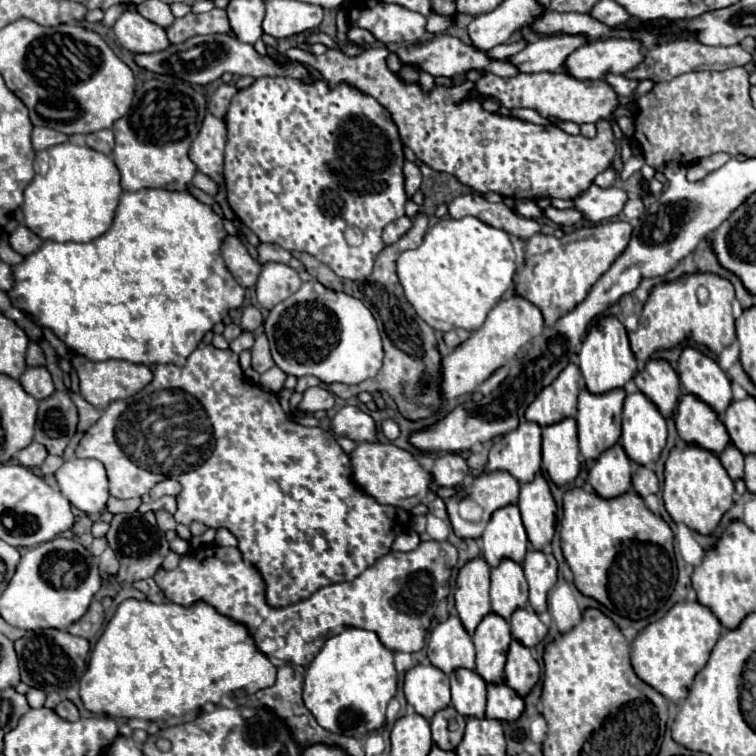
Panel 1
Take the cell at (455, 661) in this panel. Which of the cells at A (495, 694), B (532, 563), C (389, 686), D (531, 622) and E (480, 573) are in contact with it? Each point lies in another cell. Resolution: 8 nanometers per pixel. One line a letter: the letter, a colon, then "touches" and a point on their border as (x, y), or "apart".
A: apart
B: apart
C: apart
D: apart
E: touches (462, 623)

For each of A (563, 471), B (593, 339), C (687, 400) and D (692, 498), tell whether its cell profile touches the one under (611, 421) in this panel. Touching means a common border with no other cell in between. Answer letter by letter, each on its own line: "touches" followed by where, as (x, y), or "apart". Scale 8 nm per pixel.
A: touches (577, 439)
B: touches (601, 392)
C: apart
D: apart

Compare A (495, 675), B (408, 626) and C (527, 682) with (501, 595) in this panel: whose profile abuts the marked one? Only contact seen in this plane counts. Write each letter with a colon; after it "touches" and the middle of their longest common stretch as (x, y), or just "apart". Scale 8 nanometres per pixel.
A: touches (500, 615)
B: apart
C: apart

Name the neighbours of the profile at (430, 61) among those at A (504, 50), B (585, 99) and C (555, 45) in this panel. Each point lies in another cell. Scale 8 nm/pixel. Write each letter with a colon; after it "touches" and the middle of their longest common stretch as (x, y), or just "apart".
A: touches (494, 57)
B: touches (500, 75)
C: touches (515, 64)

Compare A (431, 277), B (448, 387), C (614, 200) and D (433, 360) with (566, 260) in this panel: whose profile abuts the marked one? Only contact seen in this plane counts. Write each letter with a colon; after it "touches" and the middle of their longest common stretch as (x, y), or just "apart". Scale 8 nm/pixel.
A: touches (514, 275)
B: touches (533, 305)
C: touches (603, 220)
D: apart

